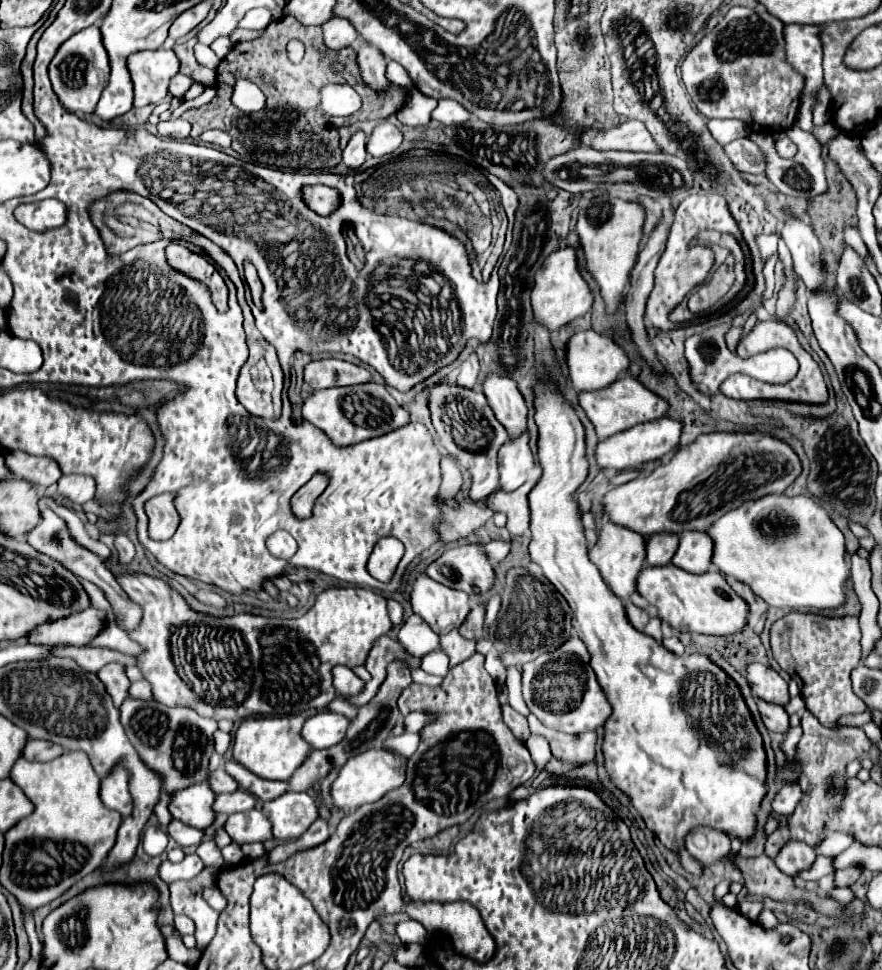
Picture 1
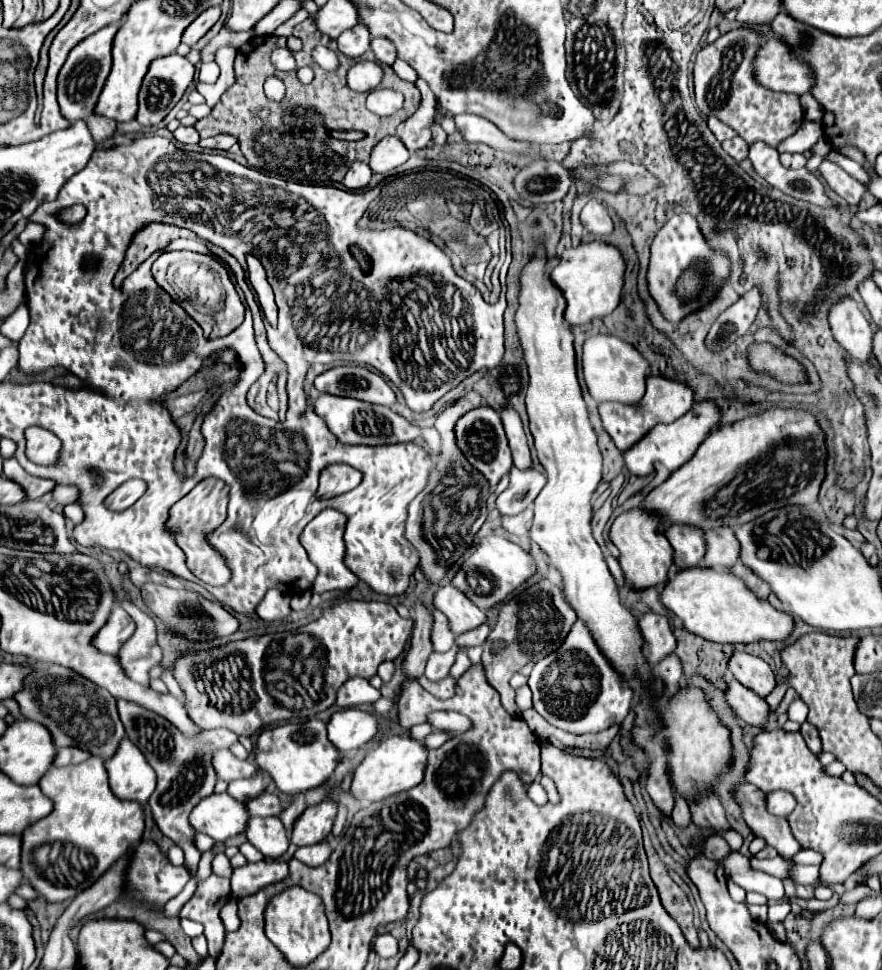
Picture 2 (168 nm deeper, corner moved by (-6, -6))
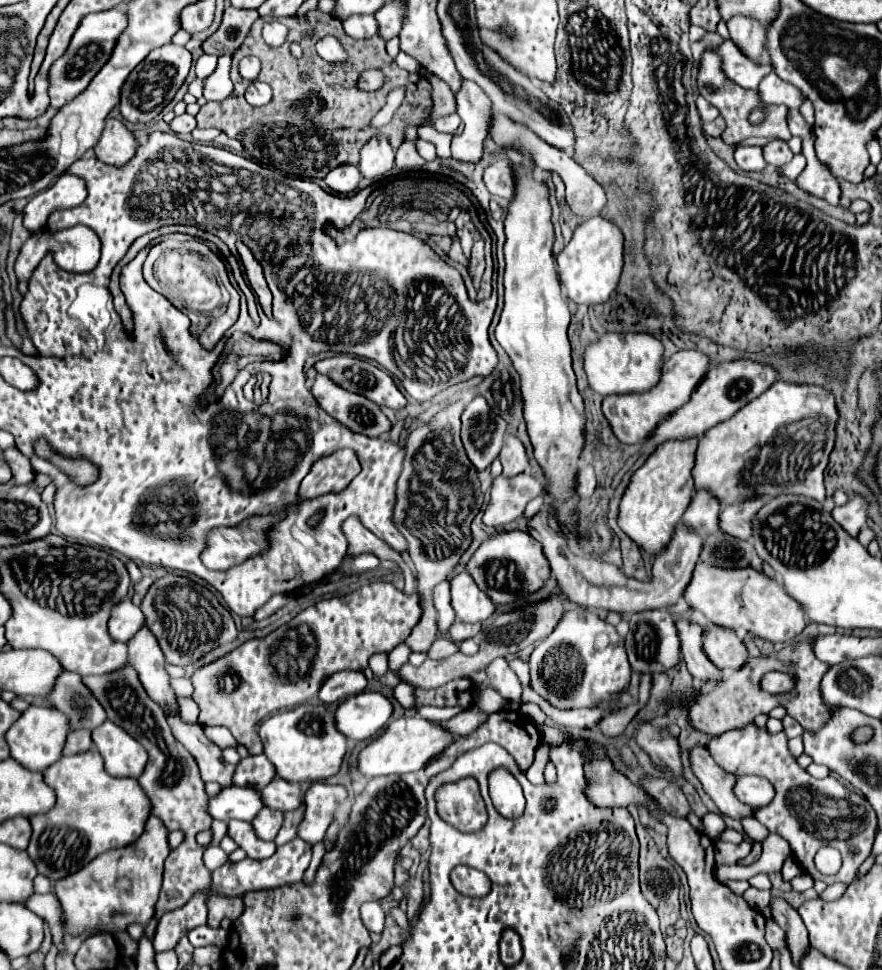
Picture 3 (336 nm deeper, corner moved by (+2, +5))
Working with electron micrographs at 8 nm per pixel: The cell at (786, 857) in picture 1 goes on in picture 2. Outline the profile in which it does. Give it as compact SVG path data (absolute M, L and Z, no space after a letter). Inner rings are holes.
M742 784L734 792L734 800L742 810L742 818L756 838L762 838L766 846L772 846L784 858L792 858L800 844L796 844L786 818L772 816L764 810L764 792L752 784Z

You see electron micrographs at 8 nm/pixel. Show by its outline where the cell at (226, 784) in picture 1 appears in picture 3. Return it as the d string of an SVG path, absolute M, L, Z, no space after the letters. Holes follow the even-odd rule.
M250 755L236 765L232 781L234 781L234 785L240 785L240 787L258 785L262 789L272 781L274 775L276 775L274 765L266 759L266 755Z

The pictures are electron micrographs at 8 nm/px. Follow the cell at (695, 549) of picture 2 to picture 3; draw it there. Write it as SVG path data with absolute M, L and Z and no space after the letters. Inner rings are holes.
M698 491L696 497L692 497L692 505L688 505L678 525L692 525L692 529L696 529L696 533L706 539L708 535L718 531L718 513L718 501L706 491Z

